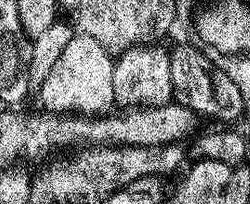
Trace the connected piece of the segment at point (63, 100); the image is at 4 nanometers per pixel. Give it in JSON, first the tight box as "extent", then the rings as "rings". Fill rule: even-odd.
{"extent":[39,32,116,115],"rings":[[[77,32],[70,43],[62,47],[62,55],[54,59],[54,67],[50,67],[46,79],[39,82],[43,108],[52,115],[103,115],[109,112],[116,100],[113,60],[113,54],[102,47],[98,39]]]}

